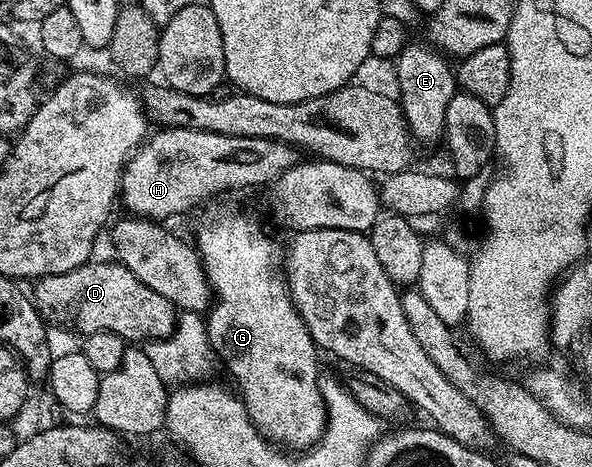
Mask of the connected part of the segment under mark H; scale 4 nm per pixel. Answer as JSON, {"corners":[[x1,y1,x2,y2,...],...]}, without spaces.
{"corners":[[162,128,161,133,150,136,141,142,140,147,134,151,133,156,125,165,121,173,121,188,119,201,126,205,130,214,164,222,165,217,177,217,196,205,204,206,212,202,216,193,225,193,228,189,253,189,256,185,268,186,288,171,294,169,299,163,298,150,292,145,263,139,262,137,236,137,223,135,215,131,202,129,170,129]]}

